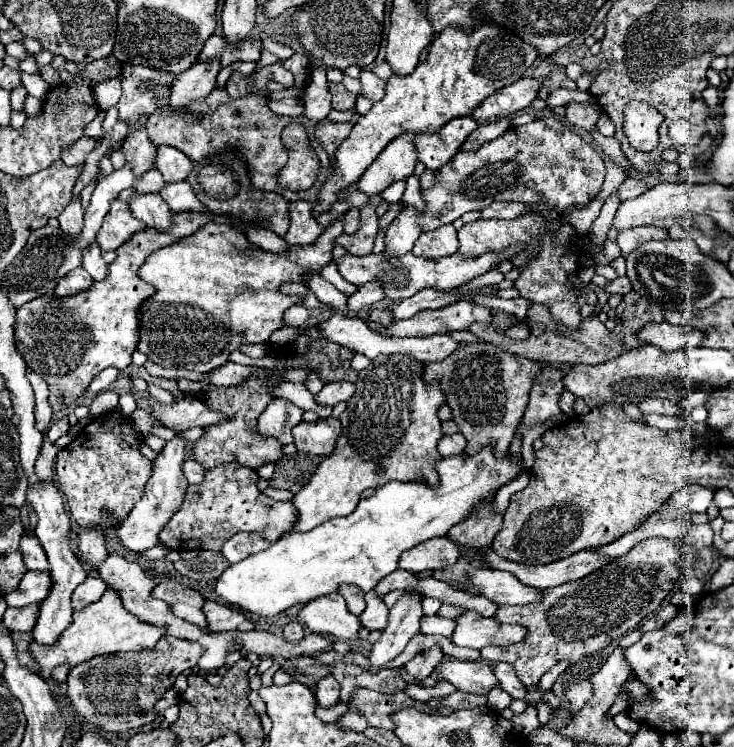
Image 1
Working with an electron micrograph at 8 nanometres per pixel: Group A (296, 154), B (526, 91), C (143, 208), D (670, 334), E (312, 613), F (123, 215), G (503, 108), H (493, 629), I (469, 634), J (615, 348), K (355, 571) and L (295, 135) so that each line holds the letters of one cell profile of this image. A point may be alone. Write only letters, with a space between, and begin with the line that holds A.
A L
B G
C
D
E
F
H I
J
K

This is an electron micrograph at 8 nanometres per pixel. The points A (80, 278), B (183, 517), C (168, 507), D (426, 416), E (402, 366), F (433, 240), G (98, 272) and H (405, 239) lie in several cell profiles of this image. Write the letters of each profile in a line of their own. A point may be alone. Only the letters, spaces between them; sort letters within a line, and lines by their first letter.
A
B
C
D E
F
G
H

